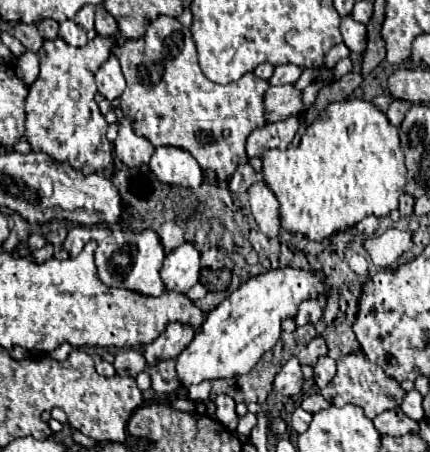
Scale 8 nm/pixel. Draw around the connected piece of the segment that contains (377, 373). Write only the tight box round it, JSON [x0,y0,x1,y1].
[321,352,405,418]

